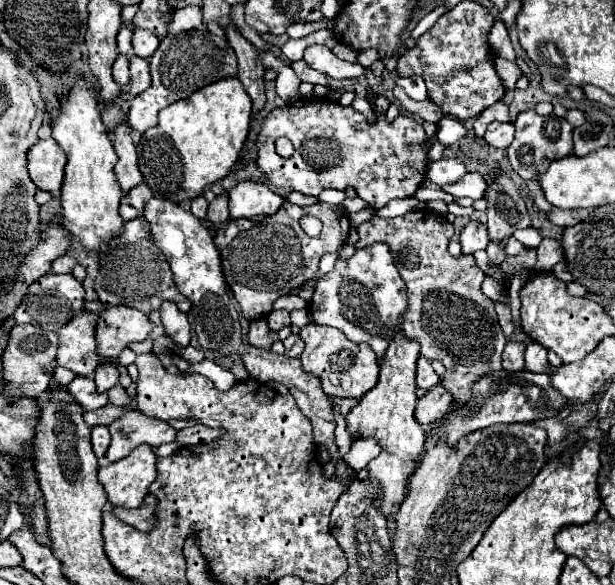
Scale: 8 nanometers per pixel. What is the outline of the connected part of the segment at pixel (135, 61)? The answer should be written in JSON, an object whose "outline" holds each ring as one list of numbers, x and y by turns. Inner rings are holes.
{"outline":[[131,57,131,63,129,63,129,69,131,69,131,97,137,97,139,93,143,93,145,89,149,89,151,85,151,73,149,73,149,61,141,59,141,57]]}

